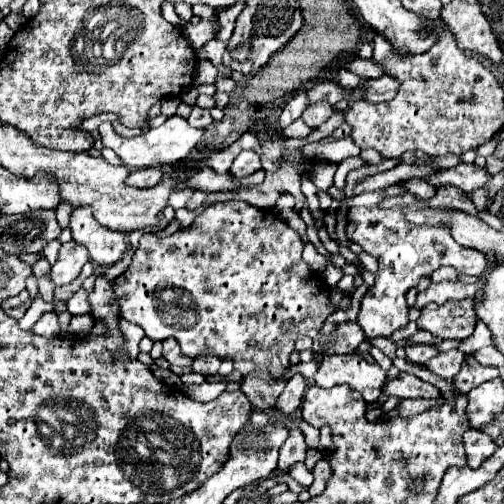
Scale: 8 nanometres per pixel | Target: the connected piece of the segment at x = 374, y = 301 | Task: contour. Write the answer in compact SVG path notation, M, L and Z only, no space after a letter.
M377 208L373 212L369 210L369 214L349 214L349 217L353 222L347 226L347 238L357 242L363 252L371 254L379 262L375 284L363 296L361 310L357 314L357 324L365 332L367 340L391 338L395 330L407 326L409 308L405 304L405 292L415 288L423 276L431 276L441 266L453 266L459 274L469 276L481 276L485 272L485 254L459 246L451 234L447 234L447 226L411 226L409 222L403 222L395 208Z

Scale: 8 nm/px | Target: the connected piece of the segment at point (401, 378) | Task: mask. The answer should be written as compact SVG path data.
M401 372L397 378L389 380L385 386L383 386L383 392L387 396L395 396L399 400L407 400L407 398L439 398L439 390L429 384L429 382L423 382L411 374L405 374Z

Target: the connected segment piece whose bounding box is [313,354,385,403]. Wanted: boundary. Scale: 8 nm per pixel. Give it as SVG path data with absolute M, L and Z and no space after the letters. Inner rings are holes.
M359 354L323 356L313 380L323 388L327 388L327 384L347 382L363 394L365 402L370 403L377 400L377 388L383 386L385 370L377 362L367 362Z

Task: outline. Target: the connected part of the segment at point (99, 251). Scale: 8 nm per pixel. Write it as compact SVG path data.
M85 206L79 210L73 210L71 224L73 240L77 244L83 244L89 252L91 262L99 266L111 266L119 262L127 250L127 236L123 232L107 230L105 226L99 226Z

